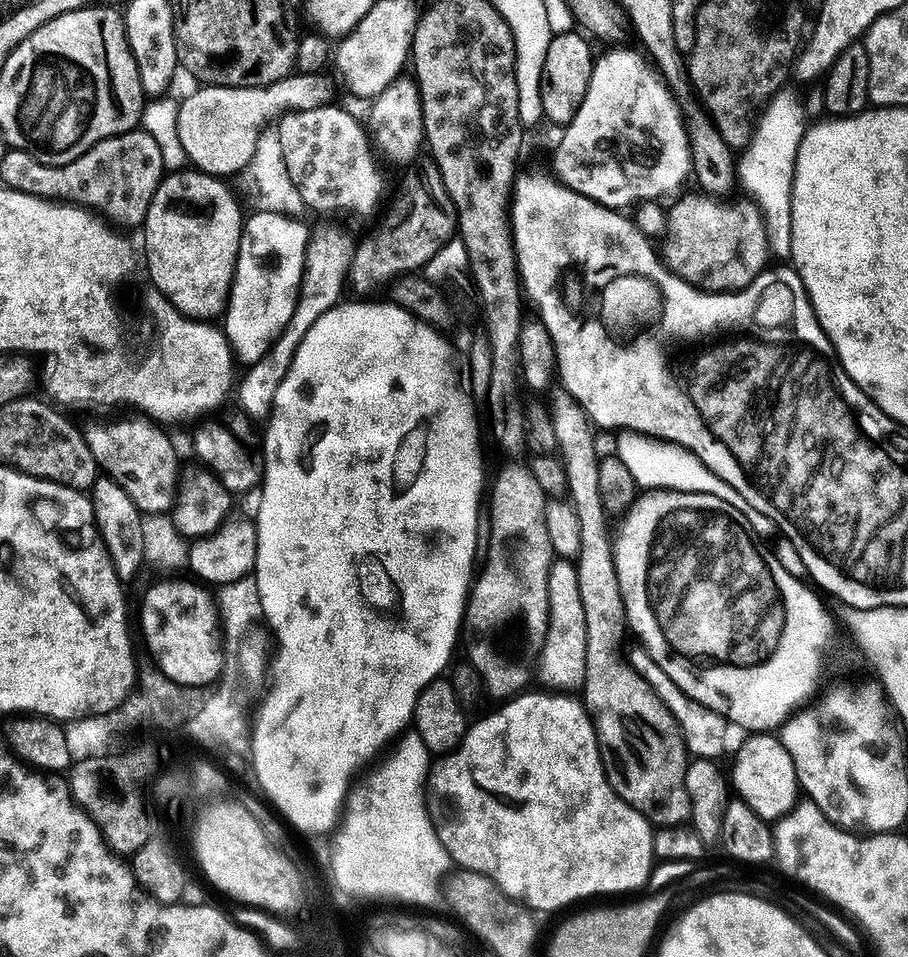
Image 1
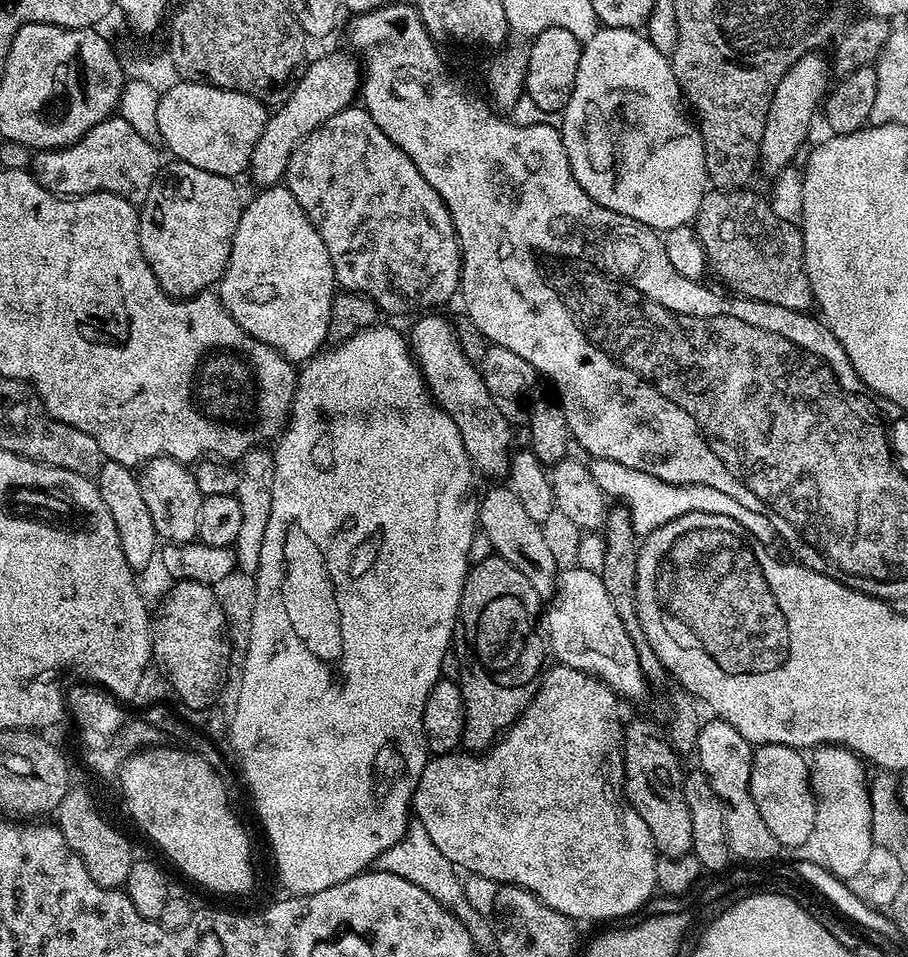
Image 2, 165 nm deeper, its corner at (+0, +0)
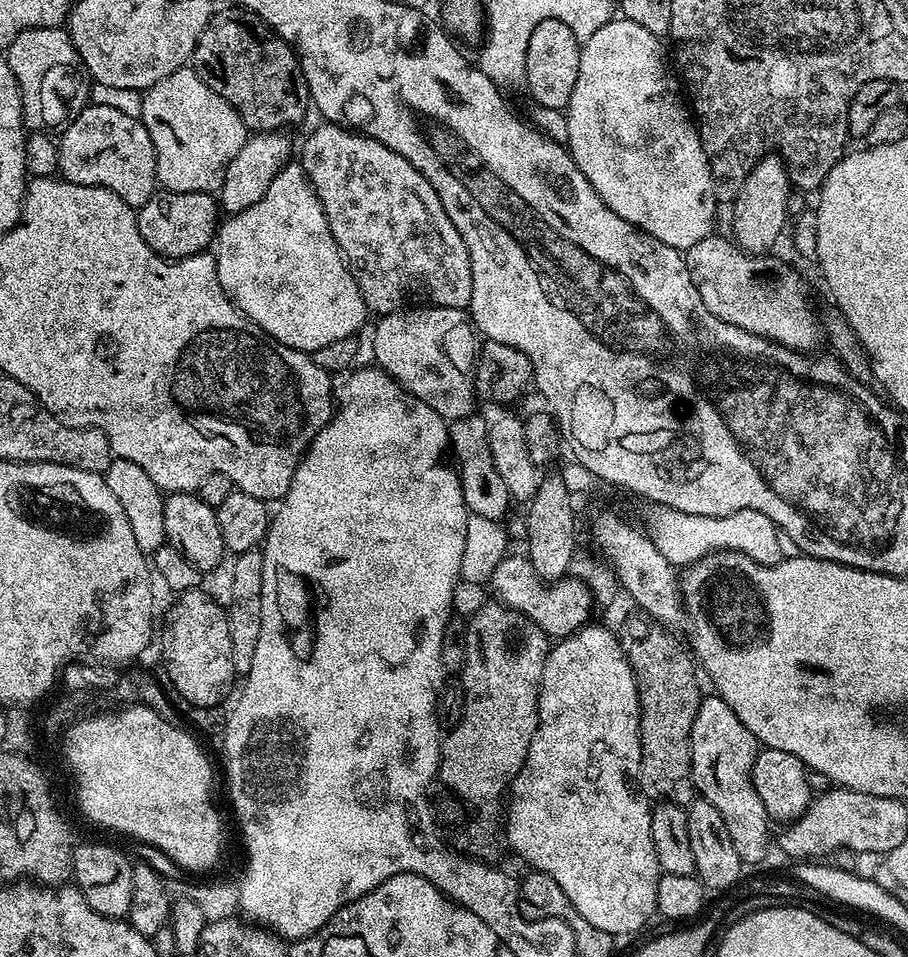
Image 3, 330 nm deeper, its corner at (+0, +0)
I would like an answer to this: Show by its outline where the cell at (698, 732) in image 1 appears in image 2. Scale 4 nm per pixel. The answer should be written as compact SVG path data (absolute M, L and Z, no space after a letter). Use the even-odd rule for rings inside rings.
M571 566L559 573L556 594L546 608L546 635L550 652L559 663L574 670L591 672L611 686L617 697L640 696L650 685L642 674L636 644L622 626L601 573Z

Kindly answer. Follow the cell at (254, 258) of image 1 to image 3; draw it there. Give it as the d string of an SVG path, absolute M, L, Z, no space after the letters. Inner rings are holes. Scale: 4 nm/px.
M290 162L286 165L278 174L278 178L274 178L274 182L270 182L266 194L262 194L262 198L258 198L258 202L254 202L254 206L250 206L250 210L242 210L237 216L228 216L219 225L214 248L216 265L218 266L218 282L222 282L222 290L226 290L226 294L240 313L253 320L269 340L277 340L294 350L311 354L322 350L323 347L329 346L332 342L356 336L359 333L359 328L364 324L364 319L370 316L369 308L362 298L362 290L358 290L358 282L354 282L352 271L349 270L348 263L344 261L344 255L340 252L338 242L334 242L334 234L330 234L330 226L326 222L326 214L322 210L318 194L312 189L312 183L309 182L304 167L298 162Z

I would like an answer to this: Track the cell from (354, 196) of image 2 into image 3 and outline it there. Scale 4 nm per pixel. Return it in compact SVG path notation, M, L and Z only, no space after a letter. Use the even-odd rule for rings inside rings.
M320 122L305 138L304 149L299 149L298 163L318 194L330 234L334 234L334 242L338 242L371 313L381 316L415 304L467 309L472 297L472 271L466 242L454 230L434 186L402 154L394 154L359 130Z

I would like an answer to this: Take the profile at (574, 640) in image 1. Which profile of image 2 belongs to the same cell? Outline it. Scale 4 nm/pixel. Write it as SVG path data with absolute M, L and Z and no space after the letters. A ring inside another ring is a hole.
M511 487L492 488L485 496L481 495L478 500L478 528L486 539L492 543L491 551L501 556L510 566L518 566L522 574L530 581L530 586L538 590L542 598L551 598L556 594L558 583L558 567L556 568L556 556L544 537L541 521L530 518L526 509L513 492Z

